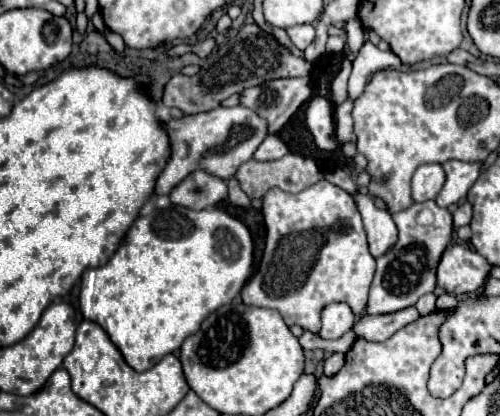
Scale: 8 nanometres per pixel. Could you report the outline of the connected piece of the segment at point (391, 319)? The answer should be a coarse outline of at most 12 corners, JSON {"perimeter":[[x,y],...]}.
{"perimeter":[[413,306],[385,314],[365,314],[353,330],[357,338],[385,342],[415,322]]}

